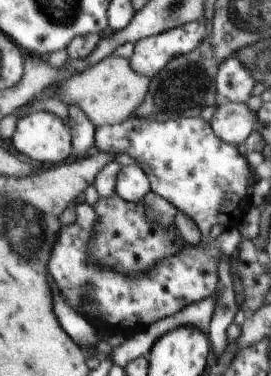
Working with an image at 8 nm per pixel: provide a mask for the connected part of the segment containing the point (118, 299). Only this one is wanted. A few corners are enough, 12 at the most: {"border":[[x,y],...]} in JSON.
{"border":[[82,201],[48,272],[102,338],[128,338],[211,297],[231,225],[143,279],[90,261],[98,213]]}

